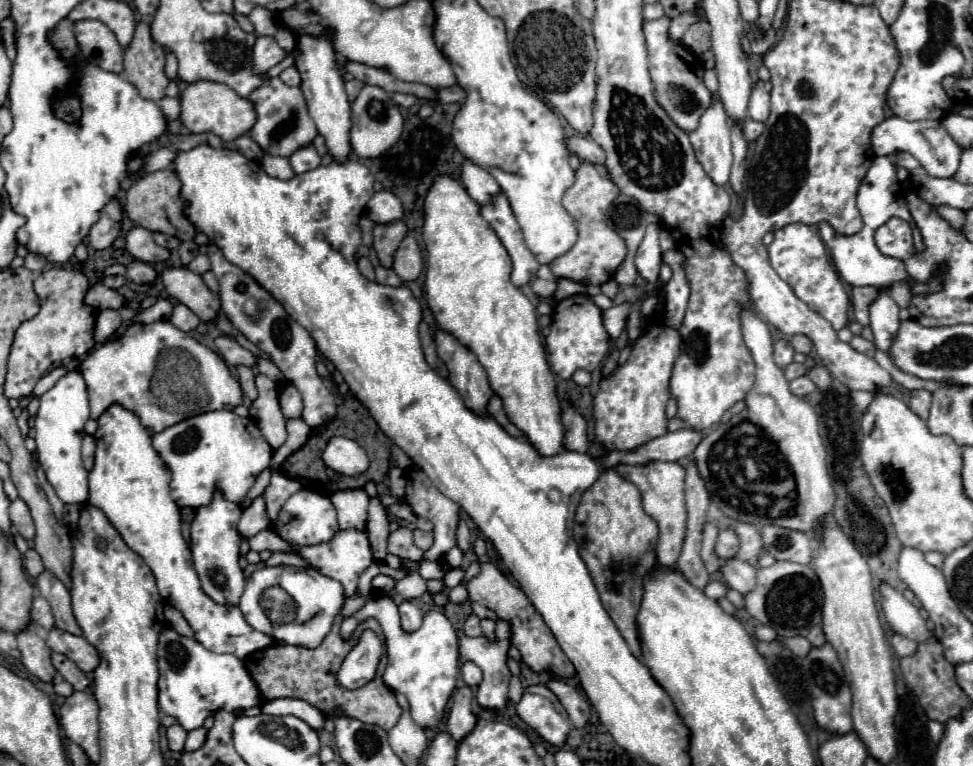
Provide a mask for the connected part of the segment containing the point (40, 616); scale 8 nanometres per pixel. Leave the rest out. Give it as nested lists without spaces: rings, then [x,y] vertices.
[[[36,596],[34,598],[34,604],[32,604],[32,610],[30,610],[30,616],[32,616],[32,622],[40,624],[42,628],[50,630],[54,626],[54,616],[52,616],[52,610],[48,606],[48,602],[42,598],[42,596]]]

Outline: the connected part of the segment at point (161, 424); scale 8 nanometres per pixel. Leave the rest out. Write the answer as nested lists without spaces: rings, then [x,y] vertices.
[[[168,320],[132,324],[124,336],[94,346],[80,364],[80,372],[88,384],[90,418],[96,420],[104,408],[118,402],[136,412],[150,432],[162,432],[186,418],[234,408],[242,402],[240,384],[232,378],[224,360],[190,334],[176,330]]]

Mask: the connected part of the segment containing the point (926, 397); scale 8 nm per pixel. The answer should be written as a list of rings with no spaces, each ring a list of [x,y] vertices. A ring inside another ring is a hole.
[[[912,390],[910,392],[910,402],[908,406],[920,414],[920,418],[928,418],[928,410],[930,410],[930,404],[932,404],[932,392],[928,390]]]

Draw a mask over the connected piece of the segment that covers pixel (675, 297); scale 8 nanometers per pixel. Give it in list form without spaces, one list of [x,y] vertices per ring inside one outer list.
[[[680,250],[664,252],[664,262],[672,268],[672,278],[664,286],[664,306],[666,306],[666,320],[668,326],[678,328],[690,298],[690,282],[686,278],[686,258]]]

